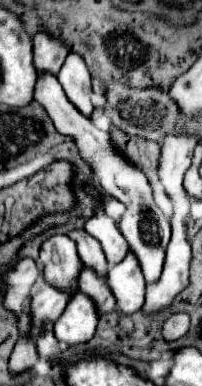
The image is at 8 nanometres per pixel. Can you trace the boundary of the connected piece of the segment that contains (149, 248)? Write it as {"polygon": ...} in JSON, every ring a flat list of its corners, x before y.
{"polygon":[[52,73,38,77,36,89,34,89,34,99,48,111,56,129,62,135,74,137,74,141,78,143,80,155,90,163,100,187,108,195,112,195,114,199,118,199,126,205,126,213,122,215,118,227,120,227,124,239,128,241,132,253,136,253,136,259,140,261,140,269,144,273,146,283,158,281,162,267,164,267,164,253,166,253,166,247,170,241,170,223,162,217,160,209,156,207,156,203,152,199,152,187,150,187,146,175,114,151,108,133,96,129,88,117,84,117,78,109,74,109,74,105,68,101,68,97,64,97,64,89,60,89,60,83,56,81,56,77,52,77]]}

